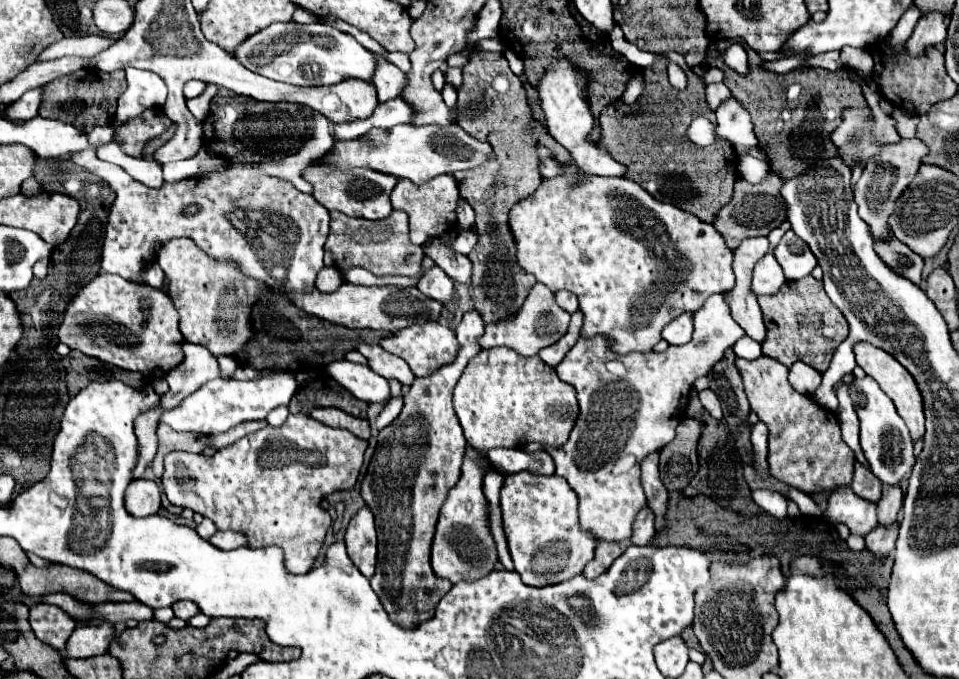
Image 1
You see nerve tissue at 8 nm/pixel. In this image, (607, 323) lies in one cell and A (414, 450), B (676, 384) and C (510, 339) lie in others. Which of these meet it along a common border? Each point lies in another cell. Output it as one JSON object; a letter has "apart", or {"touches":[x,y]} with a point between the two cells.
{"A":"apart","B":{"touches":[610,345]},"C":{"touches":[546,286]}}

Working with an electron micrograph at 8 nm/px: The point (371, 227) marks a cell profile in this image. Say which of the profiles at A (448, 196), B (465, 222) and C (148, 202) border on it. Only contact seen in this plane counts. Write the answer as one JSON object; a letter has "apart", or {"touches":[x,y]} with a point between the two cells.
{"A":{"touches":[408,226]},"B":"apart","C":{"touches":[328,230]}}

